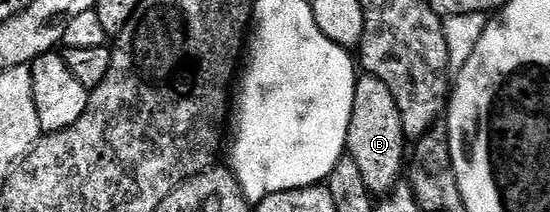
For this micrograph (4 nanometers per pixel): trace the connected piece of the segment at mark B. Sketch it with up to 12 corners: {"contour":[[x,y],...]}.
{"contour":[[358,77],[345,145],[370,195],[407,162],[395,96]]}

